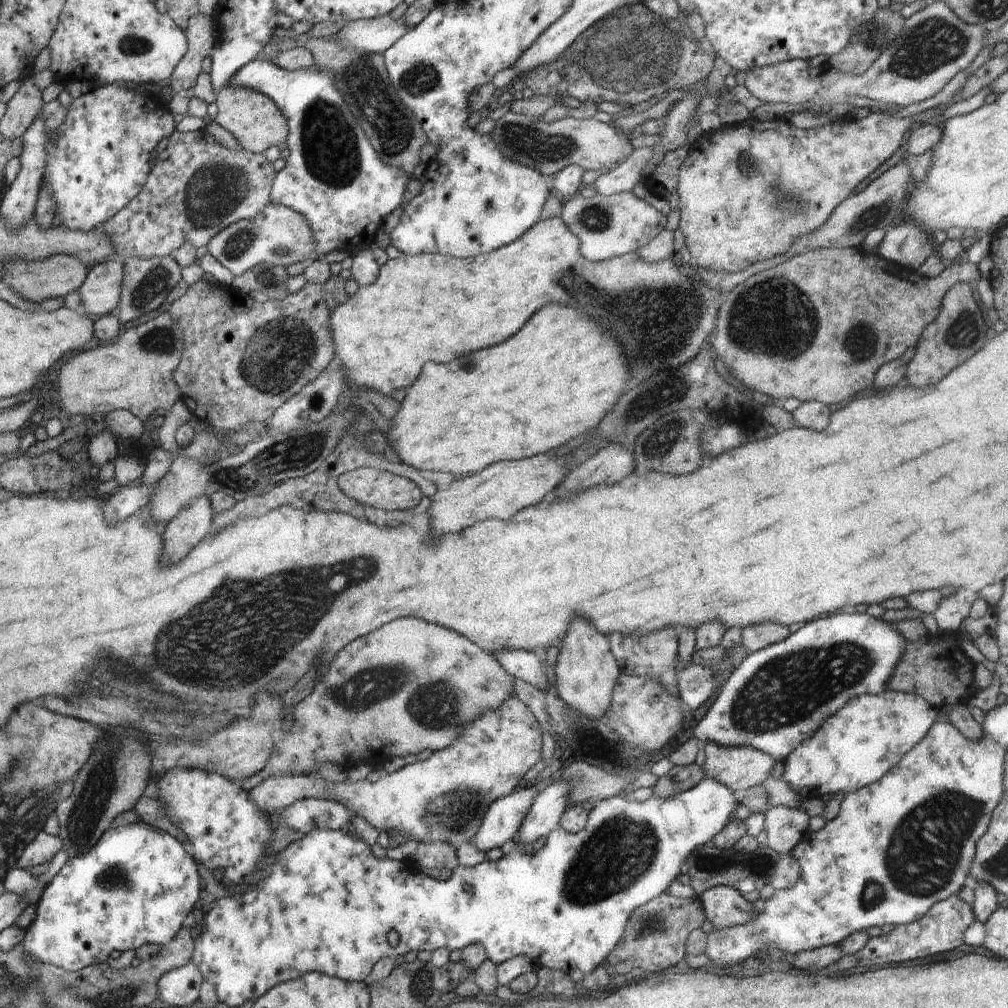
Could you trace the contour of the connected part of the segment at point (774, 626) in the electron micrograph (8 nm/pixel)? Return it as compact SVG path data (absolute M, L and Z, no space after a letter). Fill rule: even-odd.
M762 621L749 624L742 629L740 646L746 652L753 653L777 642L782 642L787 636L790 636L788 625L774 621Z

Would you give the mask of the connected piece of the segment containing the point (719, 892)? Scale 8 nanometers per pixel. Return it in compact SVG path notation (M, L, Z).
M718 885L705 890L698 896L716 931L748 922L756 912L750 898L743 890Z

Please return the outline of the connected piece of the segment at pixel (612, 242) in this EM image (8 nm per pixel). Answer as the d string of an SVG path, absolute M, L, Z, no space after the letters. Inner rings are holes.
M633 192L615 195L578 193L563 201L561 219L580 240L582 256L596 262L633 253L647 245L666 226L666 216Z

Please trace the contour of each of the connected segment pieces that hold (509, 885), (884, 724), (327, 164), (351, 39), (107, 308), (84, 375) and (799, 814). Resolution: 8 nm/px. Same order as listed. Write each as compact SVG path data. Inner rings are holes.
M705 777L694 788L678 793L670 798L650 797L644 801L626 801L620 795L601 800L596 807L589 812L586 826L577 833L568 832L558 826L547 836L546 843L534 854L527 854L520 845L509 845L503 857L497 861L484 859L475 867L465 867L456 865L450 879L439 881L426 876L418 870L418 866L409 860L395 861L390 858L378 860L372 855L372 849L361 838L351 836L347 830L340 829L329 831L326 829L315 830L295 842L288 848L280 852L280 858L276 864L272 865L272 872L266 880L255 885L236 885L229 891L218 891L214 896L215 906L206 914L206 930L201 934L200 943L195 940L193 952L193 962L198 965L203 974L203 980L211 982L216 989L217 998L230 1007L240 1006L248 1000L254 1002L260 999L266 991L277 984L294 980L306 972L319 972L331 977L338 977L342 980L367 982L372 975L374 966L382 958L390 957L397 959L404 956L410 950L430 950L447 948L450 950L463 949L470 943L482 944L485 948L487 958L494 964L502 964L505 960L515 956L525 956L535 962L535 966L542 966L554 970L561 970L565 973L571 968L578 968L582 974L592 972L596 967L605 966L604 960L618 944L622 933L626 928L627 920L632 911L649 900L660 896L673 880L680 874L682 864L686 864L688 856L696 848L712 842L716 836L729 822L733 821L732 814L736 804L740 802L741 794L734 794L726 785L720 784L717 780ZM396 930L399 934L400 942L396 947L390 946L386 939L386 934Z
M886 688L874 693L855 696L840 710L829 716L814 734L802 741L783 761L782 778L804 799L818 798L838 792L853 793L859 788L878 782L902 757L926 736L930 727L941 717L940 708L933 707L922 696Z
M254 59L252 62L245 64L245 66L233 76L228 85L230 84L233 84L235 87L249 88L253 91L265 94L277 104L279 109L286 113L286 116L289 116L290 134L289 139L286 141L286 146L288 147L288 150L290 150L290 154L285 160L286 163L284 168L282 168L282 170L280 170L277 174L276 182L273 186L272 202L275 205L284 205L288 208L294 209L294 212L300 213L304 218L306 218L310 228L312 229L313 239L316 241L316 259L324 259L324 256L328 254L328 252L335 250L343 250L352 254L353 252L358 252L364 246L370 244L374 240L378 230L381 228L384 217L389 215L397 206L401 204L406 185L410 181L411 177L408 176L401 168L395 167L394 165L386 165L381 157L377 155L377 149L373 147L372 142L369 140L369 137L366 136L360 122L356 120L356 117L353 115L353 111L349 108L349 105L346 104L340 90L336 88L333 73L324 71L323 69L318 69L315 64L310 69L289 71L269 60L262 61Z
M390 15L379 16L373 19L358 19L350 21L334 38L342 45L352 45L364 52L383 53L388 50L409 29L404 17L394 19Z
M115 258L89 268L88 278L79 288L86 314L94 316L115 313L121 297L124 260Z
M164 311L144 324L127 328L109 346L96 345L90 350L76 353L76 356L64 362L57 376L59 385L56 394L64 412L68 415L85 417L90 414L106 415L113 410L123 408L130 410L142 422L146 422L148 418L152 419L150 414L154 410L170 411L178 400L179 386L174 384L172 372L176 370L180 356L183 356L182 344L185 342L182 342L182 333L180 325L173 320L168 311Z
M770 807L764 813L767 846L777 853L790 853L809 831L809 816L802 808Z

